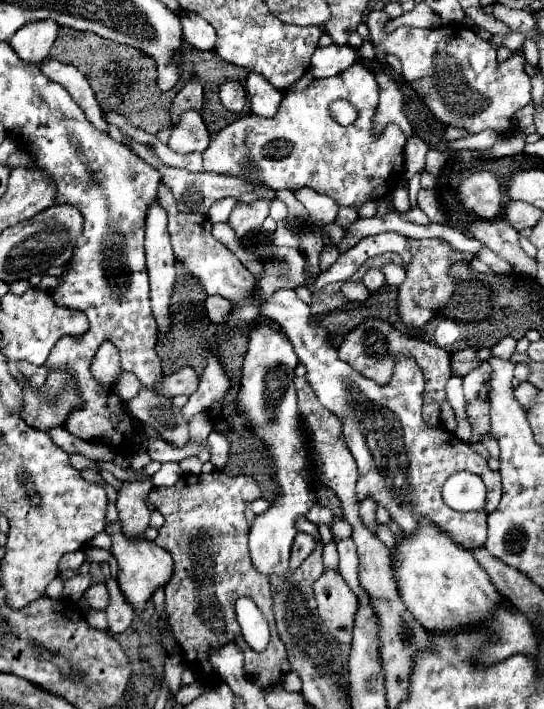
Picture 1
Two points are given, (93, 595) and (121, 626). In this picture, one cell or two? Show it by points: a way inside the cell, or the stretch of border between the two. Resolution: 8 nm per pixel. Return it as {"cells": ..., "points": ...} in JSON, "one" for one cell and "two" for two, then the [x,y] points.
{"cells":"two","points":[[105,583],[107,585],[107,590],[110,594],[110,602],[107,608],[105,608],[105,611]]}

